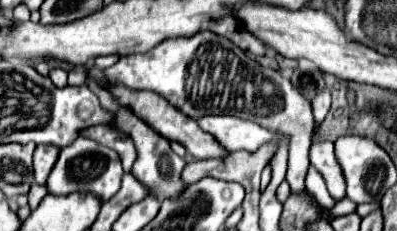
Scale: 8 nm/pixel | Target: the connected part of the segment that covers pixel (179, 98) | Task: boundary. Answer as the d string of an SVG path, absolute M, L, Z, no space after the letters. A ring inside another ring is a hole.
M209 30L195 34L195 38L169 38L151 50L151 54L131 54L131 58L119 58L117 64L103 70L103 74L107 82L117 82L131 90L151 90L163 96L189 118L231 114L259 122L263 128L291 134L293 140L297 140L297 147L292 147L292 155L288 157L285 179L291 186L291 194L307 192L305 178L310 166L307 150L311 146L311 130L315 126L311 102L300 88L283 78L281 72L263 68L255 60L247 58L245 52L231 40Z

